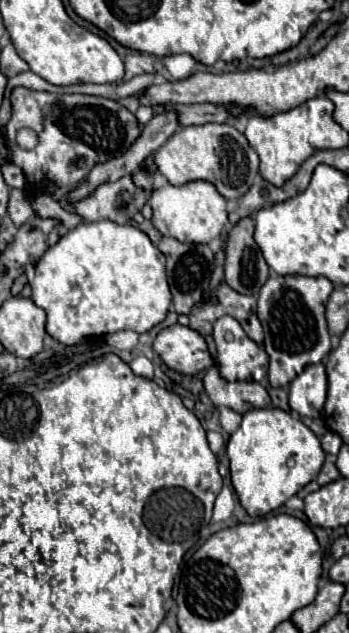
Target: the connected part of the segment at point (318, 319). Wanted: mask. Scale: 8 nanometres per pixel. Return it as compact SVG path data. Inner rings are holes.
M270 276L258 294L258 318L264 326L264 350L270 356L270 386L288 386L308 364L322 362L330 346L330 334L324 316L324 302L332 294L332 282L326 276Z

